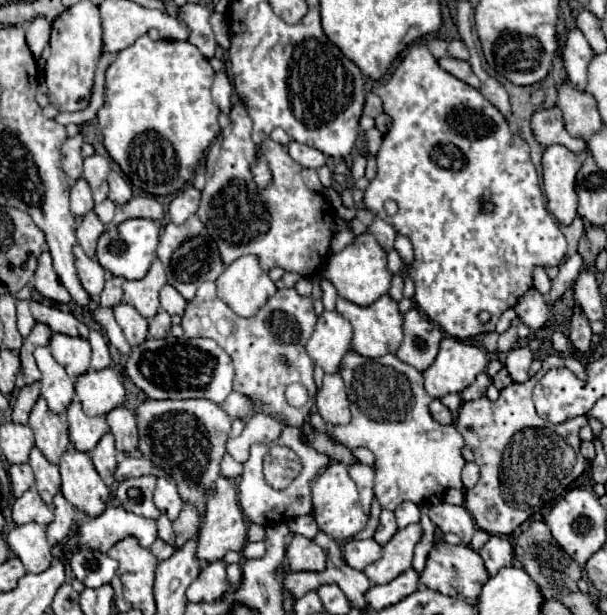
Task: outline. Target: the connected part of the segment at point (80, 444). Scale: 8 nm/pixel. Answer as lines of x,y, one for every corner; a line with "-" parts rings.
74,399
66,409
66,419
70,425
70,441
78,451
92,451
98,439
108,431
108,423
102,415
90,417
82,411
82,403

